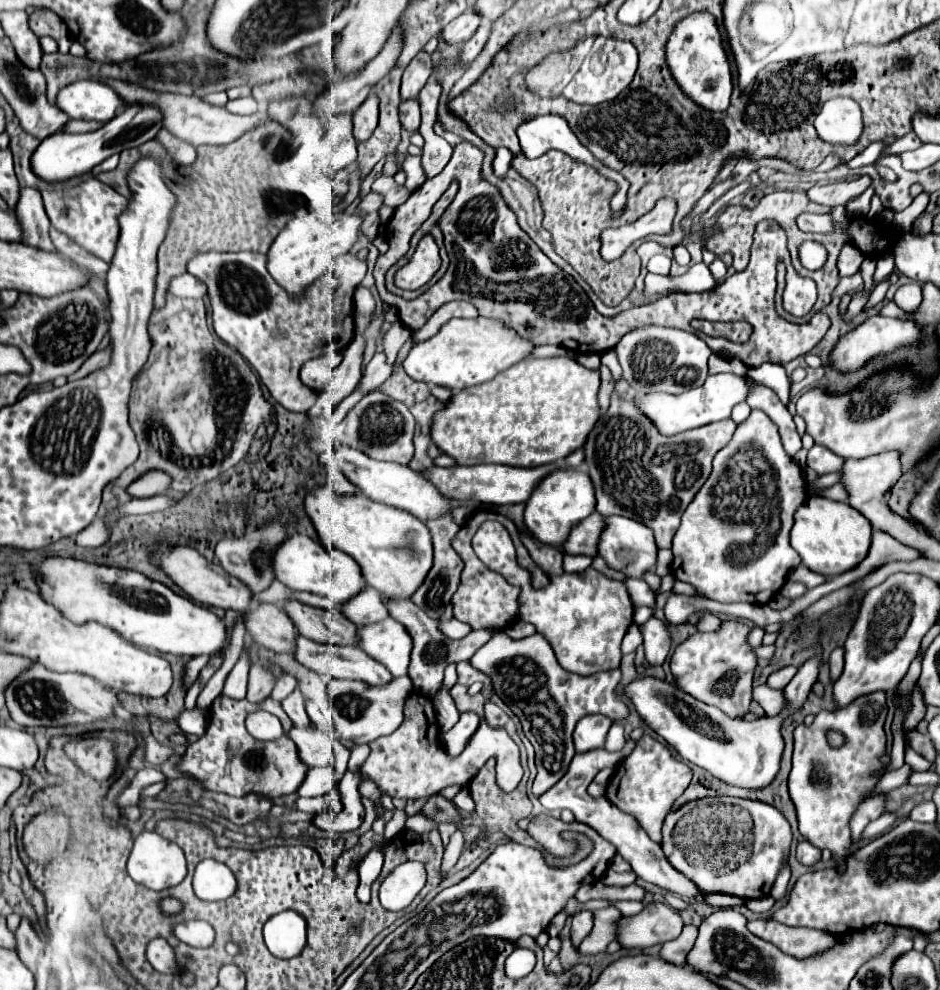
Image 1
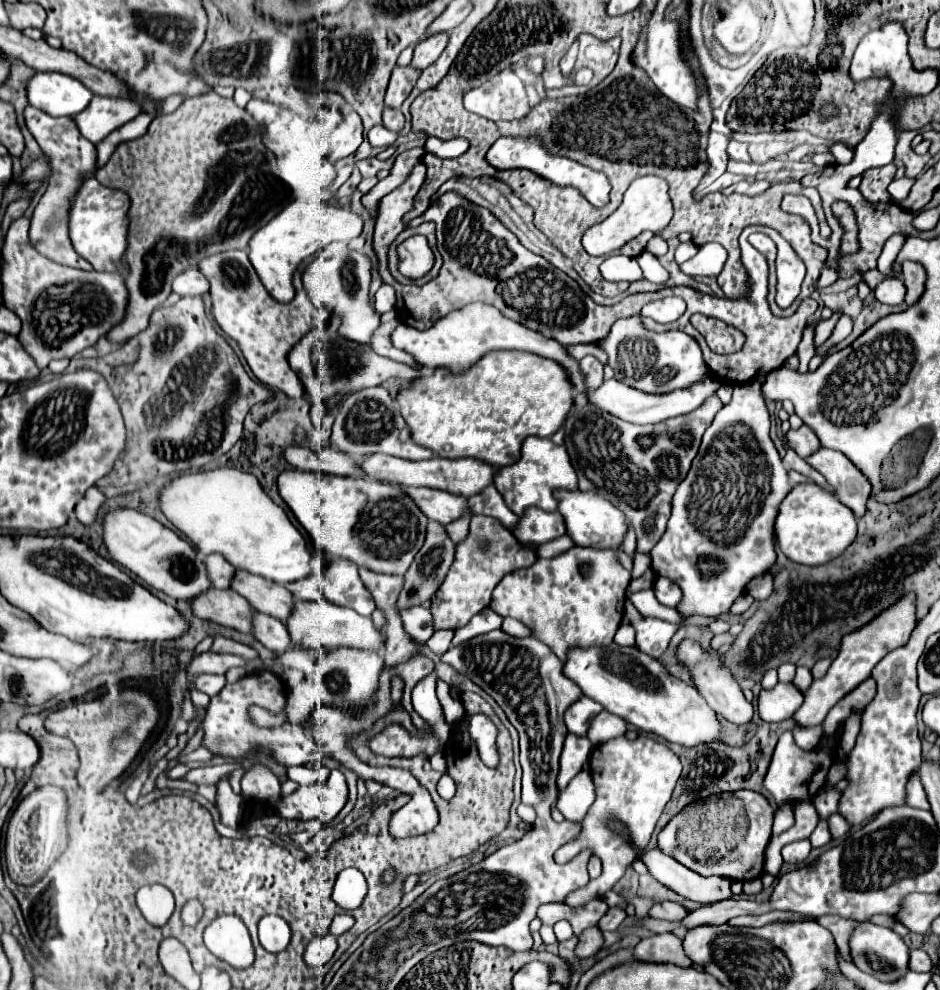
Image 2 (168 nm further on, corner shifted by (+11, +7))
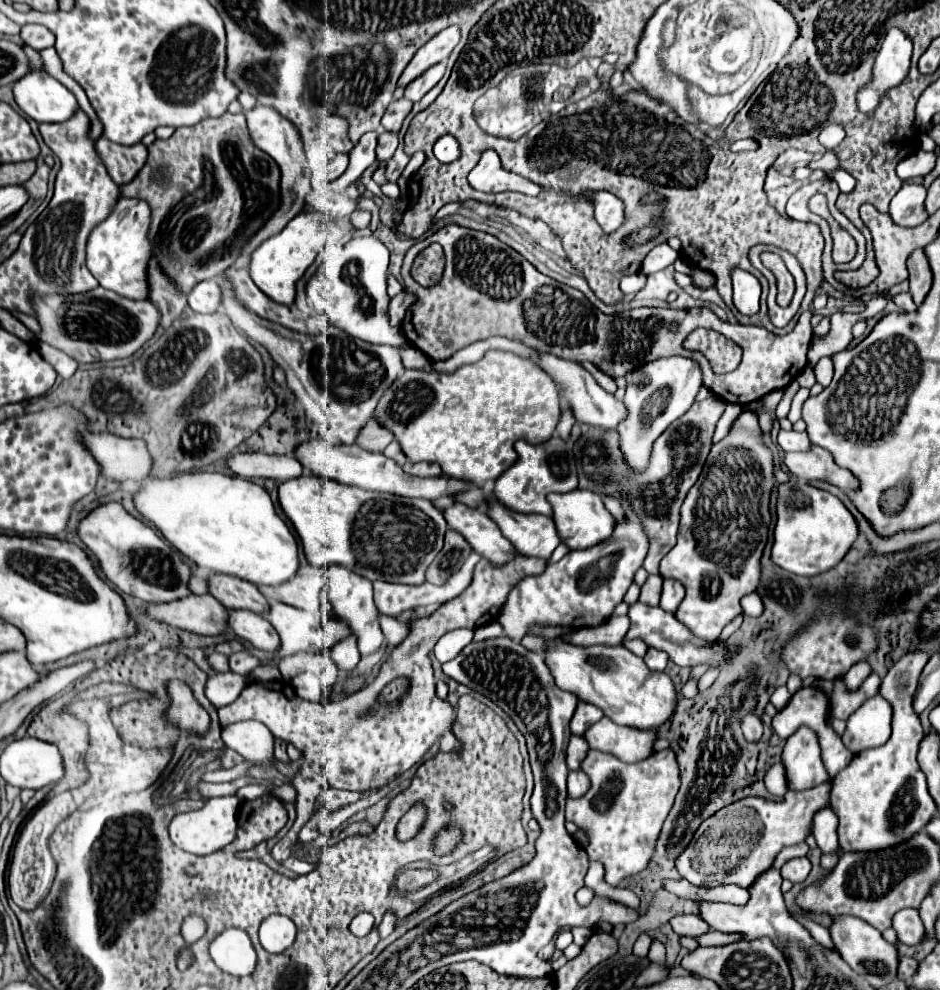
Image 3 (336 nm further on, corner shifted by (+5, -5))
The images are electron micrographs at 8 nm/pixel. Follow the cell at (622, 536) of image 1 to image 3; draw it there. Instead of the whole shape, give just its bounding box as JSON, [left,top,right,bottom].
[548,489,616,549]

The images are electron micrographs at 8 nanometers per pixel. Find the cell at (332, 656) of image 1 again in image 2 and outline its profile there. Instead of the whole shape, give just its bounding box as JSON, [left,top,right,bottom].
[252,611,294,651]

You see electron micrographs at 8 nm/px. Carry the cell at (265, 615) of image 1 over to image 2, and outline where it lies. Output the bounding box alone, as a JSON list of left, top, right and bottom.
[190,587,252,633]

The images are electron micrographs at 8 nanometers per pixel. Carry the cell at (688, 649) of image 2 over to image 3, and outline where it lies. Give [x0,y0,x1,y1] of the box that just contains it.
[742,713,762,741]

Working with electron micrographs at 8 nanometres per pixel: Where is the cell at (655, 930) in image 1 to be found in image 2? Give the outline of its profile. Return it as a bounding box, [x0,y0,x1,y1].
[650,901,690,921]

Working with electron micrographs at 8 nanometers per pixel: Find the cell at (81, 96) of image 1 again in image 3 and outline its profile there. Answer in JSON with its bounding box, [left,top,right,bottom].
[12,71,80,123]

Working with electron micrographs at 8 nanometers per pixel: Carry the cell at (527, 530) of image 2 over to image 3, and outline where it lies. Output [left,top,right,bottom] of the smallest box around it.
[486,499,560,559]

